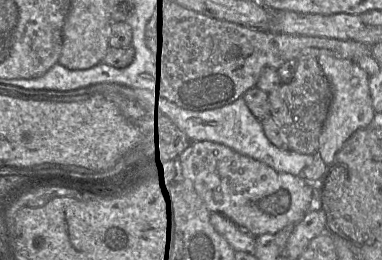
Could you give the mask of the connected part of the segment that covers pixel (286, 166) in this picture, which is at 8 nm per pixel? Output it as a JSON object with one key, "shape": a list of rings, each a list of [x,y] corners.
{"shape":[[[157,96],[156,104],[159,106],[159,113],[166,114],[167,118],[171,119],[174,125],[183,131],[192,142],[212,141],[223,144],[242,155],[263,162],[279,172],[301,176],[302,170],[318,157],[318,155],[283,150],[273,145],[266,137],[261,121],[251,113],[243,98],[205,111],[187,110],[171,99],[160,96]]]}

